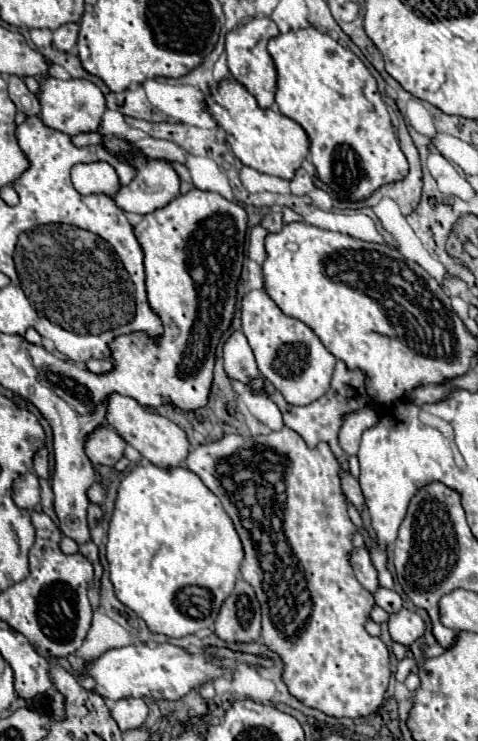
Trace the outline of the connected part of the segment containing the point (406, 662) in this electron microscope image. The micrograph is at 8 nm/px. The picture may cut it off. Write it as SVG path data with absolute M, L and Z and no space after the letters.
M404 658L398 662L397 671L395 677L398 682L403 683L407 676L411 673L411 669L414 667L414 659Z

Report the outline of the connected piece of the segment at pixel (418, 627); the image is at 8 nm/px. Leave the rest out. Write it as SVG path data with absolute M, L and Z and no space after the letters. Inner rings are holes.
M402 608L400 612L390 614L388 632L390 632L392 642L398 642L398 644L410 648L412 642L416 642L424 634L424 630L426 630L426 624L416 612Z

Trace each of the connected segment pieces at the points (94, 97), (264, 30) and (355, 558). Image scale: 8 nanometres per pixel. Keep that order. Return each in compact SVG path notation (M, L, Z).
M44 76L40 82L40 120L54 130L60 130L68 136L74 136L78 132L96 132L102 120L102 114L106 110L104 94L98 86L94 86L90 80L84 78L70 78L70 80L56 80L52 76Z
M252 18L248 24L242 24L226 34L226 60L228 68L236 82L240 82L258 102L260 108L270 108L276 94L276 66L272 56L266 50L270 38L278 36L278 26L270 18Z
M354 548L350 552L350 566L358 578L358 582L370 590L370 592L376 592L378 590L378 574L376 574L376 568L372 566L370 562L370 556L366 552L366 548Z

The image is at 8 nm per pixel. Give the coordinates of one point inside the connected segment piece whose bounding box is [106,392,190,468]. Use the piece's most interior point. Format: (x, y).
(158, 439)

